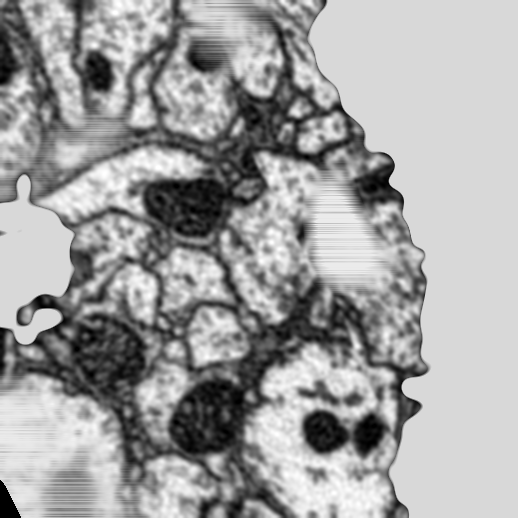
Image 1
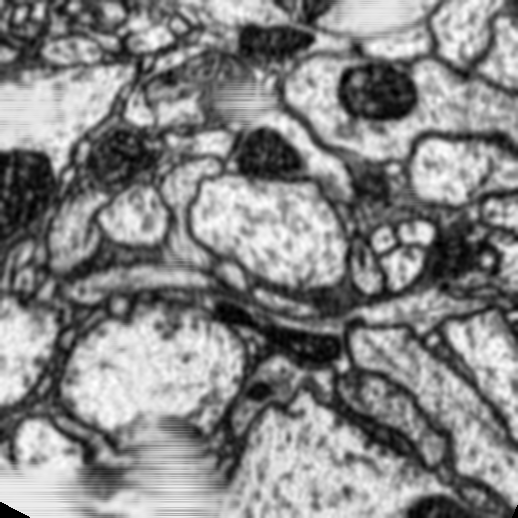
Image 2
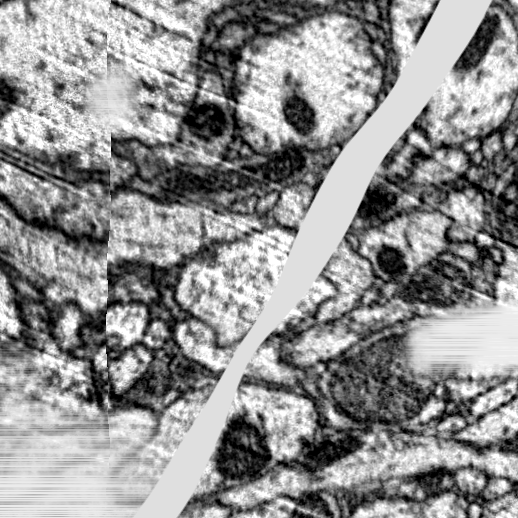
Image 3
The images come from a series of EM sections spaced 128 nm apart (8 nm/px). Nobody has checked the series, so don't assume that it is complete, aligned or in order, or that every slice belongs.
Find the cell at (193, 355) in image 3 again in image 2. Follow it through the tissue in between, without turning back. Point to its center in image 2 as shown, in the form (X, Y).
(276, 143)

